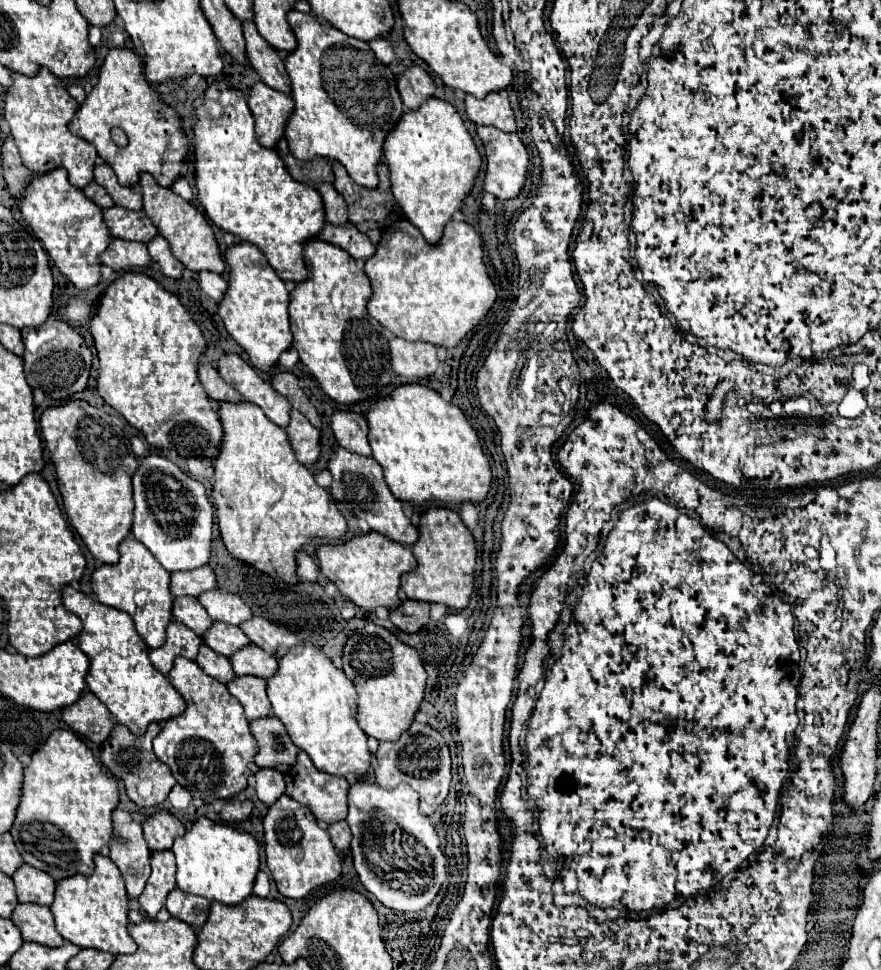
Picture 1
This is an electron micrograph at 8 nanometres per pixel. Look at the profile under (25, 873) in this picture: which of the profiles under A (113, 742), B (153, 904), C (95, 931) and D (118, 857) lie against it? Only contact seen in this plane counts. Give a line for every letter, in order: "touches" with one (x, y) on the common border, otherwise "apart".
A: apart
B: apart
C: touches (54, 893)
D: apart

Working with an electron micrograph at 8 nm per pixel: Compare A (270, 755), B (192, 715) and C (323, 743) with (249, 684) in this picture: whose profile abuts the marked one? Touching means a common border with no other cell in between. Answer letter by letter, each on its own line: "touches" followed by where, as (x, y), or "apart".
A: touches (260, 717)
B: touches (239, 703)
C: touches (268, 697)

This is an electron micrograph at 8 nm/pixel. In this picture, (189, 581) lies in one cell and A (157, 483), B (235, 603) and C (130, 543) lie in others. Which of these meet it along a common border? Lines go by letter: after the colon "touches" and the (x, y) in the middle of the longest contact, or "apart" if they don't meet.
A: touches (189, 569)
B: touches (207, 591)
C: touches (169, 586)

